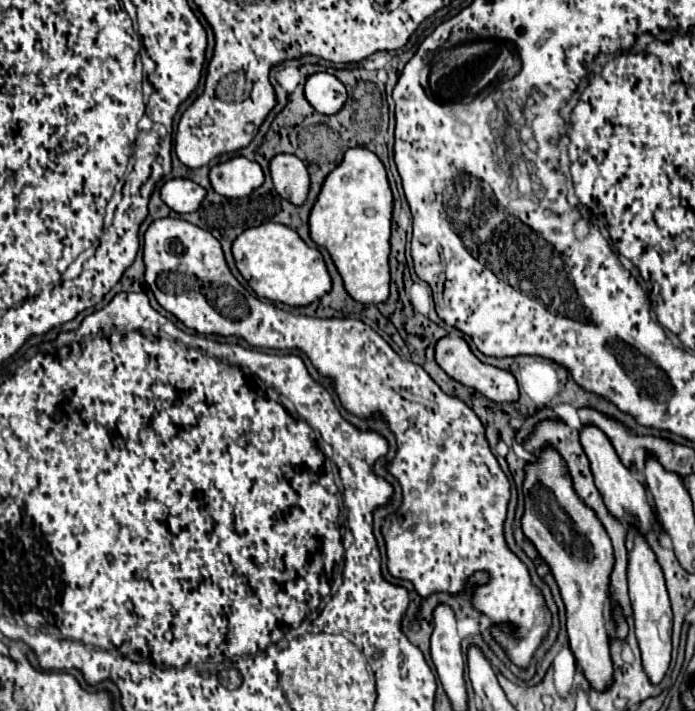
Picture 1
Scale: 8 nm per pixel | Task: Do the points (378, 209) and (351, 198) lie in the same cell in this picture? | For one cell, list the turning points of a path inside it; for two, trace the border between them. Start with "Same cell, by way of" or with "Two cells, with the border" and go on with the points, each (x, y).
Same cell, by way of (366, 198)

